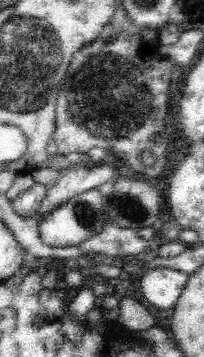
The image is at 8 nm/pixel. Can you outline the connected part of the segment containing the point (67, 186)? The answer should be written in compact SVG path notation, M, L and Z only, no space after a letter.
M109 162L77 167L63 165L60 180L47 189L46 196L40 203L35 215L36 223L39 224L41 217L53 213L57 207L65 205L71 197L103 185L113 175L113 165L109 165Z

